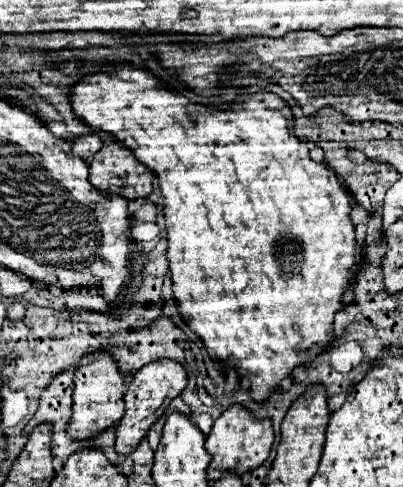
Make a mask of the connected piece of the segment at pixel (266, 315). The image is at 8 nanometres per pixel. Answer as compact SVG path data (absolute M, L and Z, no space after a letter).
M116 66L110 68L112 72L106 74L92 74L86 76L72 88L72 108L80 120L84 120L92 128L100 128L116 136L124 146L128 146L136 158L146 164L156 176L164 196L164 218L166 218L166 232L168 232L168 260L170 260L170 276L172 276L172 296L178 302L178 312L188 324L192 332L200 336L204 348L208 350L210 358L234 366L238 372L246 372L252 376L250 382L250 396L254 402L266 402L270 394L280 386L284 378L296 366L306 362L306 352L318 344L320 348L328 348L334 342L334 314L354 302L352 294L352 268L354 268L354 252L356 252L356 236L354 224L350 220L350 196L338 182L336 174L324 166L324 162L314 162L308 154L308 144L298 140L292 134L292 112L286 102L282 102L276 94L260 92L260 94L242 94L242 102L236 102L232 110L218 110L214 106L198 106L188 102L188 98L166 90L160 82L148 72L138 70L132 66Z

